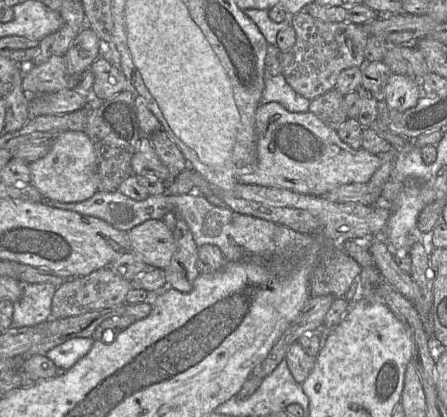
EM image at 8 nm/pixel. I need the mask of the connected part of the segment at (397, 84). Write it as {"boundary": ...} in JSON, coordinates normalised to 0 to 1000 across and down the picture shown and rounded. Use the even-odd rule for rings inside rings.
{"boundary":[[[877,175],[868,189],[859,242],[879,261],[906,266],[928,257],[944,228],[940,192]]]}

